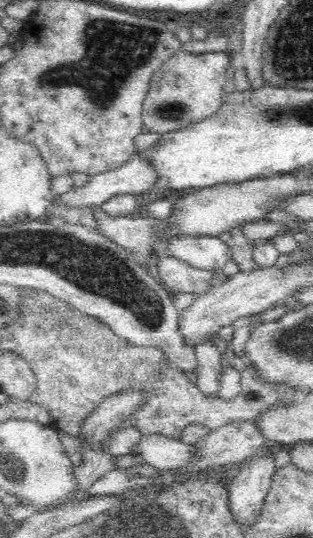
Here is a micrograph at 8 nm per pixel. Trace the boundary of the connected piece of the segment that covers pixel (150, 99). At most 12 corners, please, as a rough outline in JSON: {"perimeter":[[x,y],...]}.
{"perimeter":[[179,51],[150,78],[143,125],[186,129],[222,107],[228,51]]}

